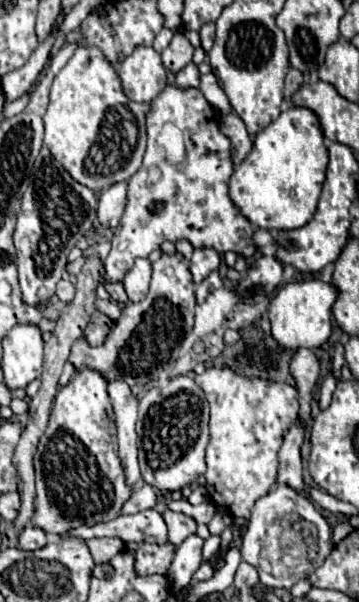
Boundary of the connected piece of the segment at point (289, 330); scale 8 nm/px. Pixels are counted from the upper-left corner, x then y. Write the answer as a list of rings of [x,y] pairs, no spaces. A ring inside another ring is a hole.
[[[303,280],[287,284],[279,290],[279,294],[269,304],[269,320],[271,320],[271,336],[273,340],[287,350],[299,348],[319,348],[331,336],[331,306],[335,302],[333,284],[325,284],[321,280]]]

